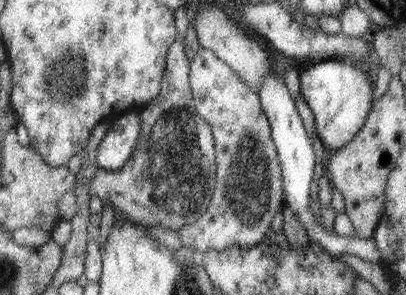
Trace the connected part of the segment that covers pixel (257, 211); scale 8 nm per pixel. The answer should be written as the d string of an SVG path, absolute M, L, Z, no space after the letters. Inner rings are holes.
M200 47L190 62L190 82L197 113L212 127L216 139L217 185L207 211L193 225L178 230L180 242L192 247L198 256L209 250L227 250L233 246L253 248L263 242L273 218L285 208L284 171L276 143L272 138L272 127L264 112L259 94L244 82L233 67L225 63L213 49Z

